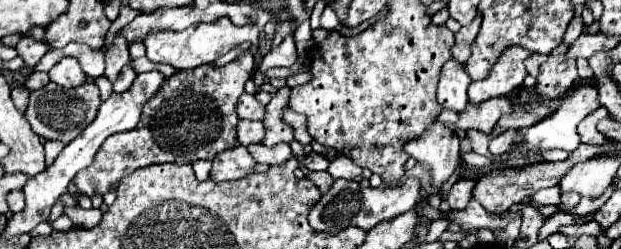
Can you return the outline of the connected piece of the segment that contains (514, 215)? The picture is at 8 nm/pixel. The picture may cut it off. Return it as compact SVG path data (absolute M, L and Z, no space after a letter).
M471 200L465 210L451 212L451 220L457 222L463 230L479 230L479 228L505 228L509 222L521 218L519 212L489 212L479 202Z

